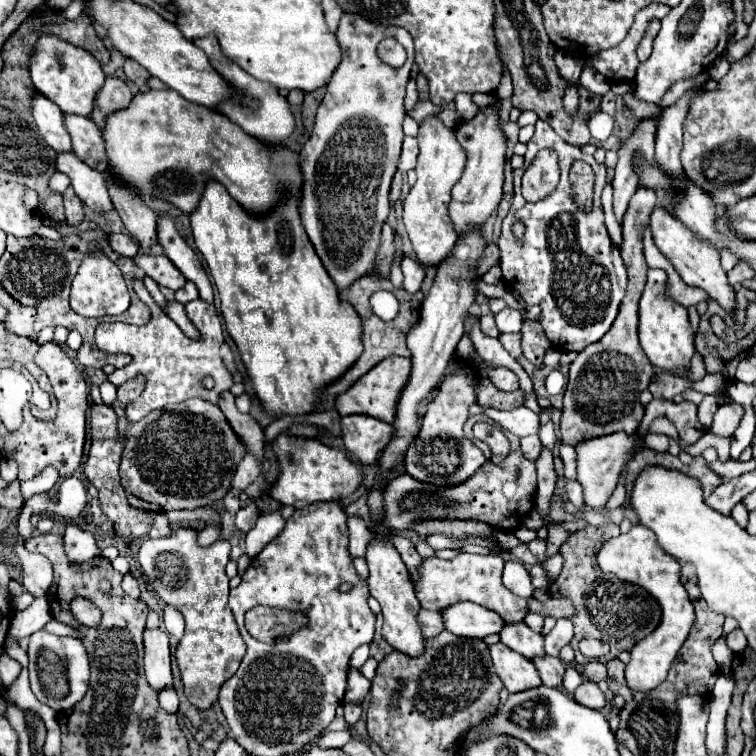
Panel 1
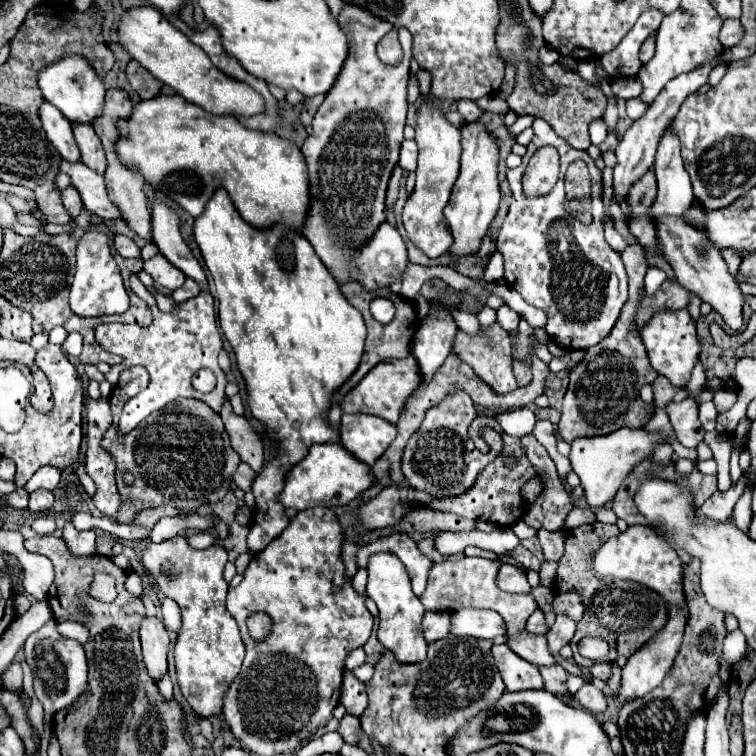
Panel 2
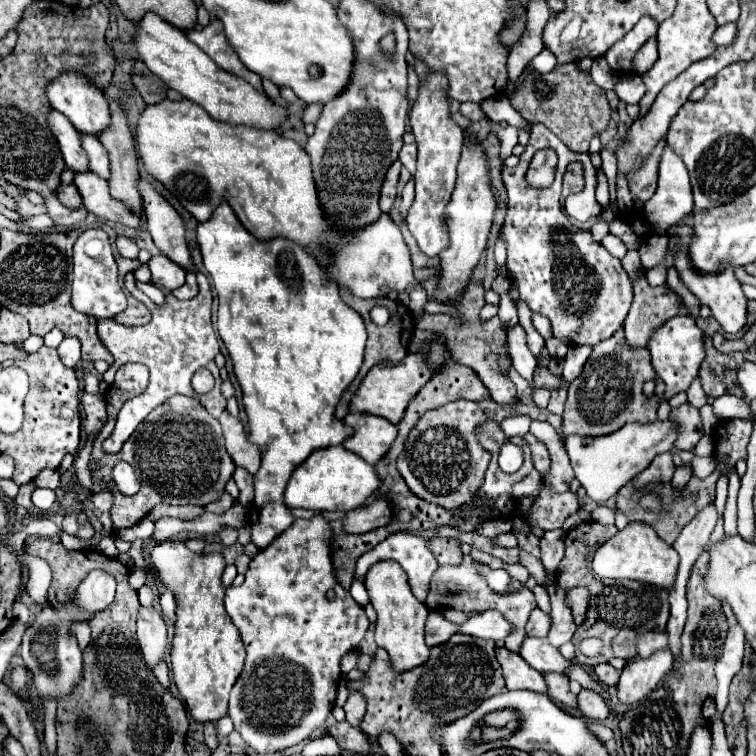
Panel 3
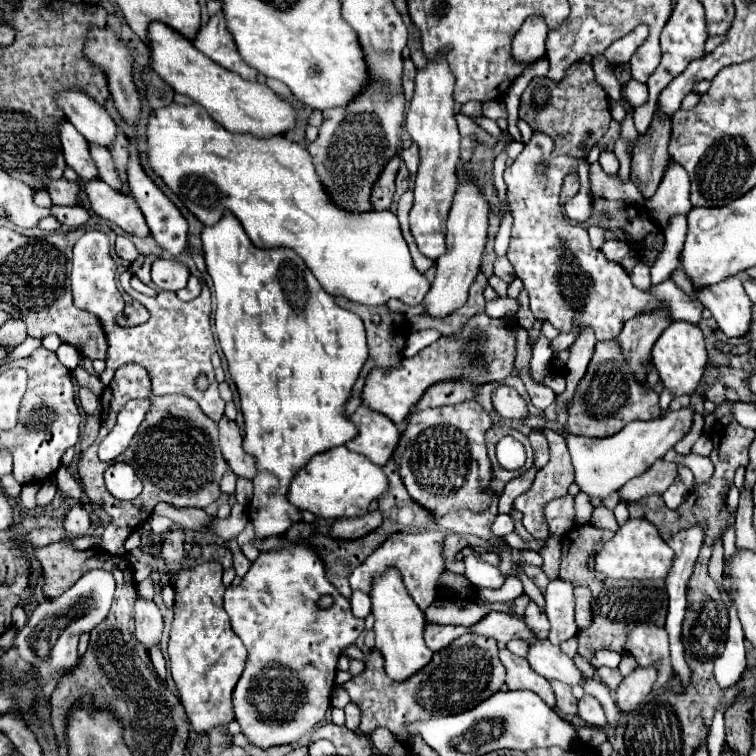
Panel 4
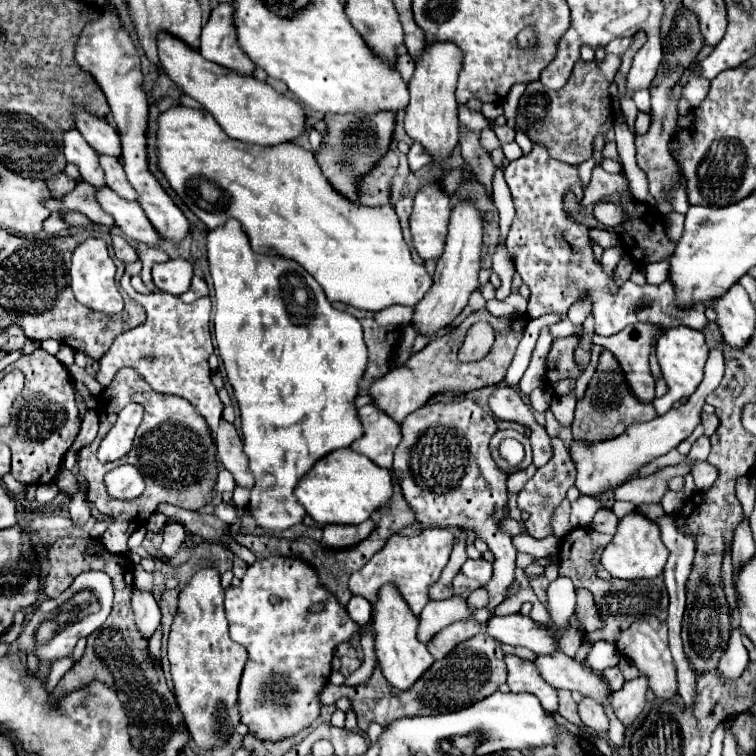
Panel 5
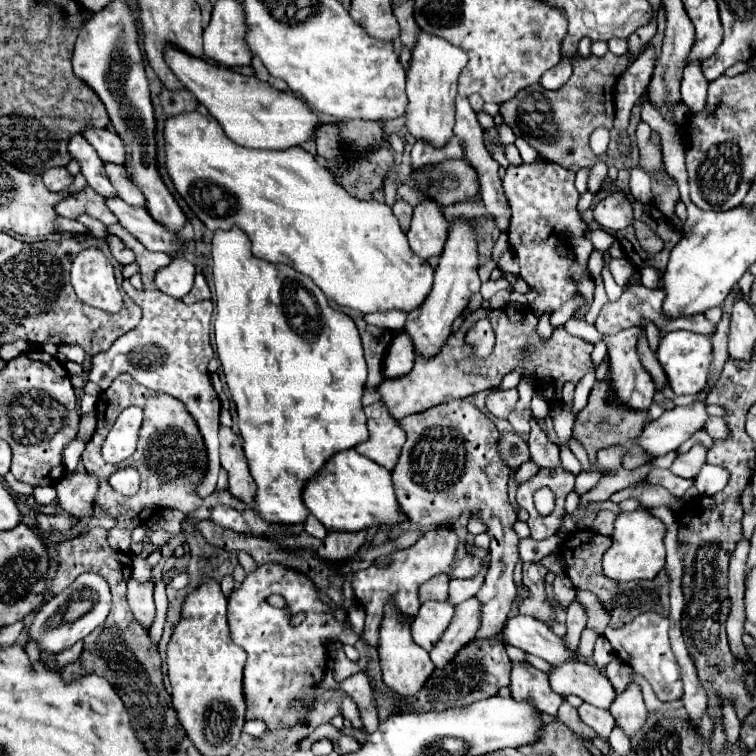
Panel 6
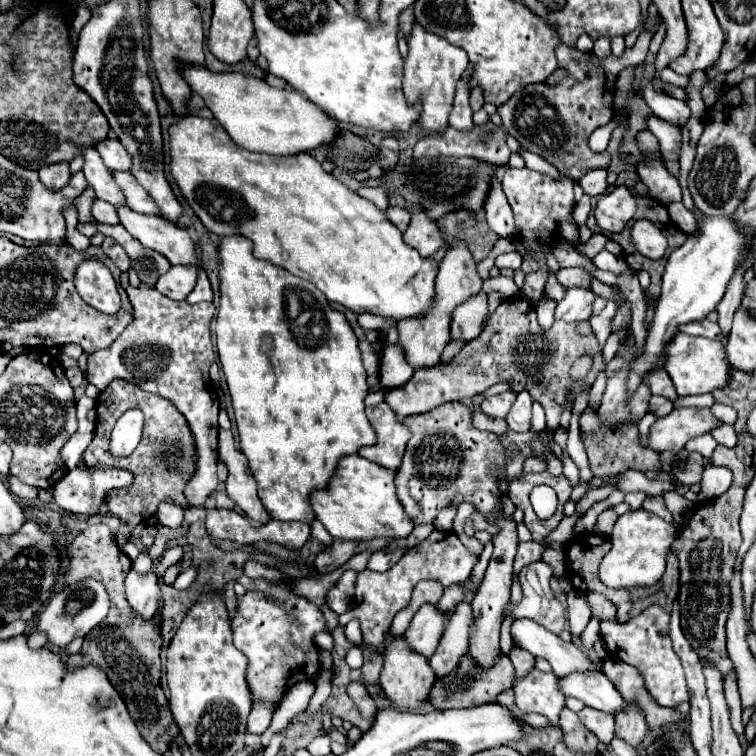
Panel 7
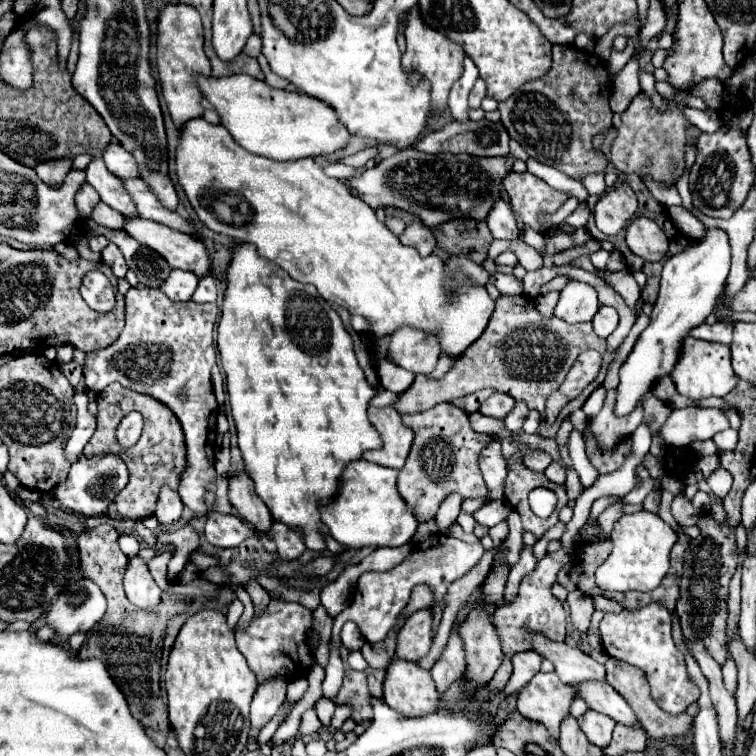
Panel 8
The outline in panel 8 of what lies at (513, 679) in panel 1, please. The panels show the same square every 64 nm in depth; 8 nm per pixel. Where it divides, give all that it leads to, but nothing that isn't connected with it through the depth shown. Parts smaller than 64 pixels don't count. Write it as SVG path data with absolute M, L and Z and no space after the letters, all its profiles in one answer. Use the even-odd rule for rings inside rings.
M540 672L518 692L516 708L526 720L544 724L552 738L558 740L560 722L570 716L570 704L574 698L574 688L562 684L556 672Z

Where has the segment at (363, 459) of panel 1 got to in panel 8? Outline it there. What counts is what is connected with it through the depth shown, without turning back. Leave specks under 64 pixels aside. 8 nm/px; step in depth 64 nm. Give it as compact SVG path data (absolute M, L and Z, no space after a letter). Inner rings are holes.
M370 406L368 418L370 418L370 424L382 436L384 446L380 450L366 452L364 460L386 466L386 468L400 470L408 458L408 452L410 452L410 446L414 440L414 432L408 426L404 426L396 408Z

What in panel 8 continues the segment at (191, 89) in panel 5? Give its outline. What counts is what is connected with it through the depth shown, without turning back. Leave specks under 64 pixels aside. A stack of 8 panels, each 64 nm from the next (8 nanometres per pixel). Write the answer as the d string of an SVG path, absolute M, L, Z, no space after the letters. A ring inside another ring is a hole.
M246 74L218 80L200 78L198 84L204 92L204 98L208 98L218 110L224 128L228 128L234 140L252 154L276 162L294 162L302 158L328 156L348 146L350 132L344 128L334 108L322 100L316 100L314 96L278 90Z

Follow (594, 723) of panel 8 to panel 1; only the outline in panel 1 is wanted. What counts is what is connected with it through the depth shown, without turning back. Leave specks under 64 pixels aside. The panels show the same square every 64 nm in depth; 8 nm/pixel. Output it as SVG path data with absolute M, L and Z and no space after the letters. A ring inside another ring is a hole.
M586 680L576 692L574 692L574 700L586 708L592 708L592 710L602 710L606 706L606 698L602 694L602 690L598 688L596 682L590 682Z

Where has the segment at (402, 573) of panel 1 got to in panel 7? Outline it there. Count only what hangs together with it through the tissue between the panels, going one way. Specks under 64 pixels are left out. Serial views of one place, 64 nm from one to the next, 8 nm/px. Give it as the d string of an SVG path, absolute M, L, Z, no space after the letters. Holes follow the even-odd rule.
M388 634L386 638L390 640L390 644L388 644L388 650L384 652L384 668L380 674L380 686L384 690L384 696L396 708L416 710L430 698L430 690L434 686L436 676L428 664L428 658L416 656L416 652L408 652L408 648L404 648L404 640L400 638L390 638Z

